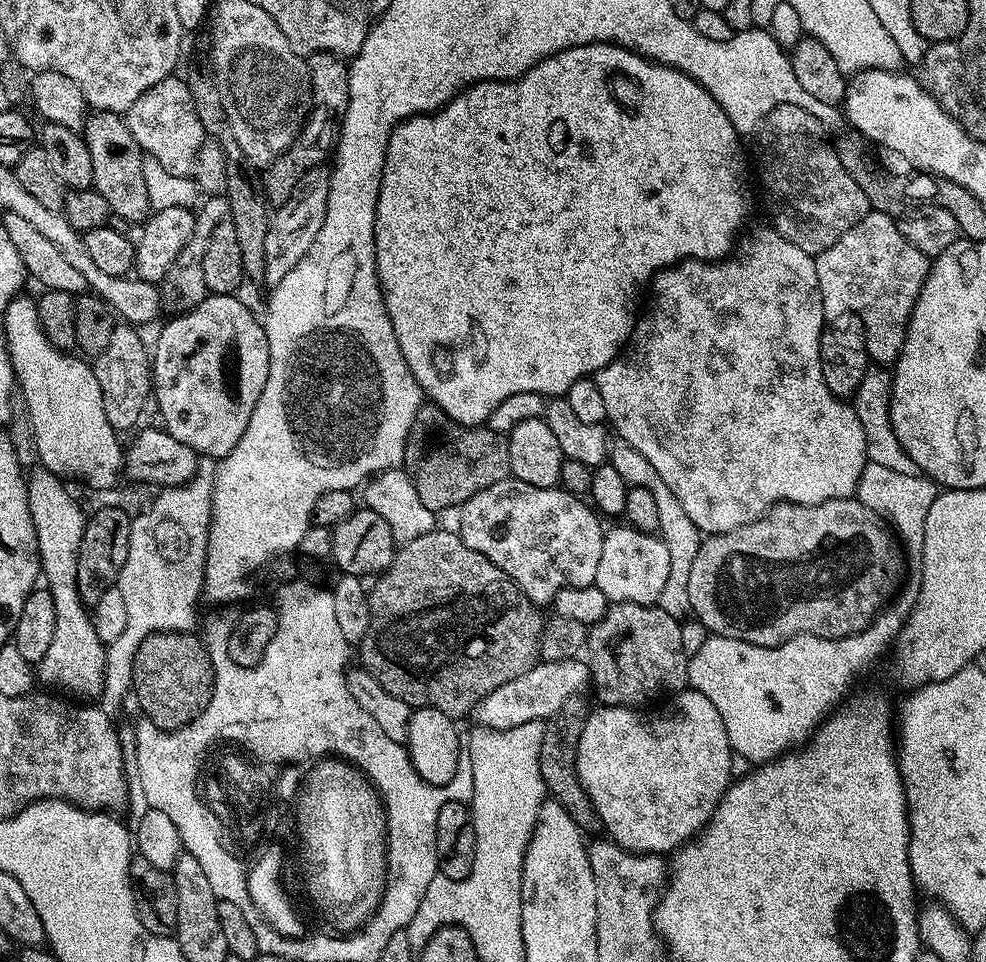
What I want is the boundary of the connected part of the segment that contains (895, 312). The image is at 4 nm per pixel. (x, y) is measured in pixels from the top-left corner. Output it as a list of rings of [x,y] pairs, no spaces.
[[[870,210],[858,226],[850,226],[834,246],[822,250],[815,257],[818,270],[818,290],[822,294],[822,306],[825,317],[840,316],[850,312],[862,322],[866,334],[866,346],[869,357],[877,365],[892,366],[900,356],[906,338],[908,323],[912,317],[914,306],[918,302],[918,294],[928,277],[930,258],[922,254],[915,246],[910,246],[906,238],[902,238],[902,230],[898,230],[896,220],[888,212]]]

